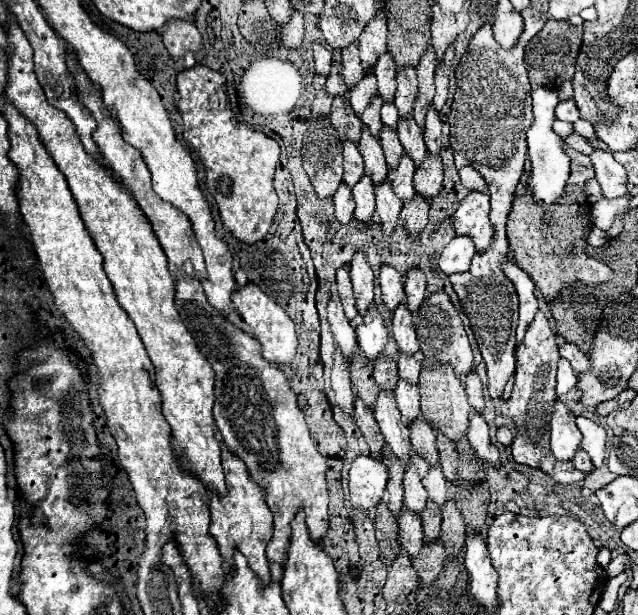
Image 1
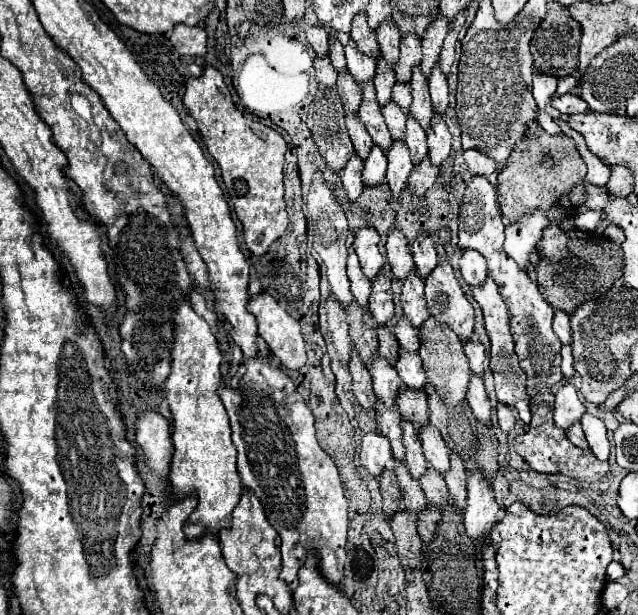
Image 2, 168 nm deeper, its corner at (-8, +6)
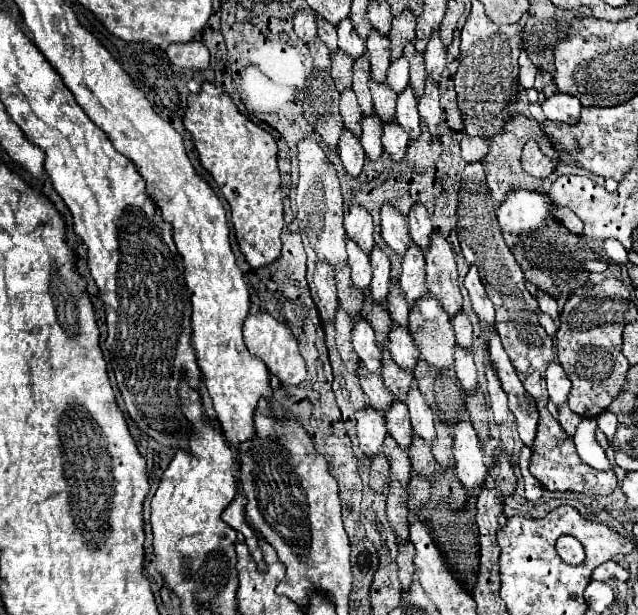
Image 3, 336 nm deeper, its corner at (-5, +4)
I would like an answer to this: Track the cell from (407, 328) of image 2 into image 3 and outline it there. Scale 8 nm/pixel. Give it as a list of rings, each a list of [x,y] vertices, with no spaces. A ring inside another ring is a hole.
[[[391,286],[389,296],[387,296],[387,310],[389,310],[389,314],[391,314],[391,320],[393,320],[399,328],[407,328],[409,304],[407,304],[405,296],[401,296],[401,288],[399,288],[399,286]]]

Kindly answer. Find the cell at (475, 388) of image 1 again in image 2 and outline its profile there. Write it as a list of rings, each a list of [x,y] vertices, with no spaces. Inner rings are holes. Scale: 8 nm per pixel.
[[[476,336],[468,338],[468,342],[464,342],[464,354],[468,356],[470,370],[476,372],[478,376],[484,376],[484,370],[482,370],[482,362],[484,362],[484,346],[482,346],[482,342],[480,342]]]

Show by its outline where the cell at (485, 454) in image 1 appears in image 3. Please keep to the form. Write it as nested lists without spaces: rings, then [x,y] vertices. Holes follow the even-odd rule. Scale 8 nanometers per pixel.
[[[457,348],[455,372],[457,372],[457,378],[461,382],[461,388],[467,394],[475,394],[479,382],[477,382],[477,368],[473,364],[473,354],[471,352],[461,352],[461,348]]]

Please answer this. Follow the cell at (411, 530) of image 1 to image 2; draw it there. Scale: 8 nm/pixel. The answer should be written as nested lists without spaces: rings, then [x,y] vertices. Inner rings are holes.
[[[394,460],[394,474],[396,474],[396,480],[400,484],[400,490],[402,490],[402,506],[408,508],[408,510],[424,510],[426,506],[426,498],[424,498],[424,490],[420,486],[420,480],[412,478],[412,474],[408,474],[408,468],[404,466],[404,462],[396,462]]]

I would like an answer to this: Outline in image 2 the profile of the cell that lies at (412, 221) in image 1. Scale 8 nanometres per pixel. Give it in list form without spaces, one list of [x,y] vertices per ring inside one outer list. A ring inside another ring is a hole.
[[[426,156],[424,162],[420,162],[420,166],[414,166],[408,178],[410,192],[414,192],[416,196],[422,196],[428,188],[434,186],[438,174],[440,174],[440,166],[432,166],[432,162],[428,162],[428,156]]]

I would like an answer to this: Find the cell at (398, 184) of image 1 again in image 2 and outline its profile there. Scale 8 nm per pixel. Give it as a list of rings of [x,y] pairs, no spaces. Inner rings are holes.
[[[406,114],[406,144],[410,148],[410,156],[414,164],[418,164],[428,154],[426,132],[410,114]]]

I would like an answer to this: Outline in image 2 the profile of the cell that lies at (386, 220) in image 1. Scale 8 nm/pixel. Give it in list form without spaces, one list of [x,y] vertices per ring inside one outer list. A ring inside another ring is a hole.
[[[392,140],[390,150],[386,152],[388,156],[388,172],[386,172],[386,180],[392,188],[392,196],[398,198],[408,182],[408,174],[412,172],[412,160],[408,154],[408,146],[404,140]]]

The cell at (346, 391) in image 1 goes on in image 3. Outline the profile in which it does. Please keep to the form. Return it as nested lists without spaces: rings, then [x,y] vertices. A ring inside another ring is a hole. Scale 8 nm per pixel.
[[[319,262],[319,264],[317,264],[317,270],[315,270],[315,278],[313,278],[313,282],[315,282],[315,286],[317,286],[317,294],[319,294],[319,298],[321,298],[323,306],[325,306],[327,316],[329,316],[331,322],[335,320],[337,306],[339,306],[333,276],[335,276],[333,268],[329,268],[325,262]]]

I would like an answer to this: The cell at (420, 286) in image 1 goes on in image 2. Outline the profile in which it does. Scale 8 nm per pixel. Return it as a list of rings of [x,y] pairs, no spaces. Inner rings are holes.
[[[422,232],[418,234],[418,238],[410,244],[412,248],[412,256],[414,256],[414,262],[416,262],[416,272],[426,278],[434,266],[438,264],[438,256],[436,256],[436,248],[434,248],[434,242],[430,238],[428,232]]]

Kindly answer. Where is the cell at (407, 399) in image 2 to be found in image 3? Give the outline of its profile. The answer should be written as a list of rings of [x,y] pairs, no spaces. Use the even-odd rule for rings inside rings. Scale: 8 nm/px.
[[[383,348],[383,368],[381,368],[381,376],[385,386],[389,388],[389,392],[393,394],[395,400],[405,400],[409,390],[411,390],[411,382],[413,376],[411,372],[401,372],[401,368],[397,368],[397,364],[393,364],[387,348]]]

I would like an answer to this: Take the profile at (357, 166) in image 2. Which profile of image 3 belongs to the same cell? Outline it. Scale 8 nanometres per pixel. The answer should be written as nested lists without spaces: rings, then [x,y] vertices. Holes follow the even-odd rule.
[[[347,130],[341,134],[341,140],[339,140],[339,158],[345,166],[345,170],[357,178],[361,174],[361,168],[363,168],[363,162],[365,162],[365,154],[363,154],[363,148],[361,148],[361,142],[357,136],[349,134]]]

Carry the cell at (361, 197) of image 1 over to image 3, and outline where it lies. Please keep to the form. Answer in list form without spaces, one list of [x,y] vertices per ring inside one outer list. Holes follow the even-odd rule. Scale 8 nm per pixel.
[[[377,116],[363,118],[363,134],[361,134],[361,146],[365,150],[365,156],[369,160],[377,160],[383,154],[383,144],[381,144],[381,120]]]

